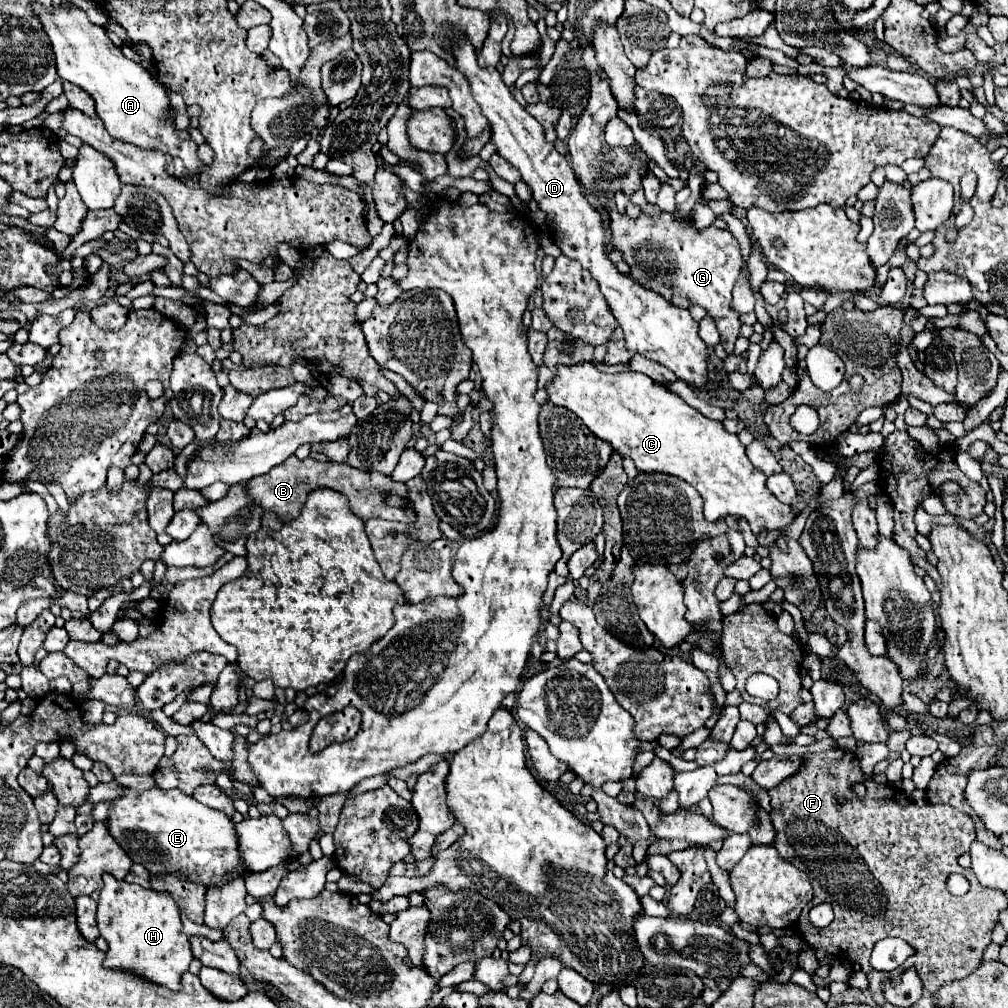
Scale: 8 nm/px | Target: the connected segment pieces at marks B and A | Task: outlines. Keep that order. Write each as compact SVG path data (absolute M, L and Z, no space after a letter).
M290 456L286 462L282 462L282 466L274 466L274 470L246 482L244 488L250 500L254 500L264 512L274 512L280 518L280 522L290 522L292 518L296 518L300 514L306 494L316 488L332 488L336 492L342 492L350 500L352 512L364 522L372 518L382 518L382 520L398 520L398 522L410 524L416 520L416 512L410 506L394 508L384 500L384 494L396 494L406 498L406 486L402 482L394 482L390 476L384 476L378 472L356 470L348 464L316 462L312 458L298 460L296 456Z
M70 2L60 4L58 8L32 4L32 10L40 18L40 24L50 38L56 56L58 76L80 86L94 98L98 118L104 122L106 130L114 138L132 142L142 148L156 148L170 156L178 156L190 172L196 172L204 166L196 156L196 142L188 136L188 132L176 132L172 122L160 120L164 108L170 104L164 86L158 84L134 60L126 58L122 50L106 36L106 30L92 24L80 6Z

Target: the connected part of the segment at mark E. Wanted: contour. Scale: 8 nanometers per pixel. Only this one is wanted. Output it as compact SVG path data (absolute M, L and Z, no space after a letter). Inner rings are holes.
M122 788L122 796L110 800L106 826L122 850L148 868L150 874L186 874L202 886L224 886L234 874L244 874L238 860L236 830L224 812L212 810L182 790L138 792Z

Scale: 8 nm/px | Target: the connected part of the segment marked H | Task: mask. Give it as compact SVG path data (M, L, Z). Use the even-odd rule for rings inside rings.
M104 874L102 880L104 888L100 890L98 900L98 930L108 942L104 966L122 968L170 990L180 990L180 976L192 962L192 950L188 936L182 932L180 910L174 898L170 898L170 894L158 894L152 888L116 880L112 874Z

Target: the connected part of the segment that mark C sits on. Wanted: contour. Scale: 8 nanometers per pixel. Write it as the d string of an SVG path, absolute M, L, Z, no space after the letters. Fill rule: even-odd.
M578 362L574 366L558 366L554 380L546 384L546 392L556 406L564 406L572 410L578 418L582 418L582 422L590 428L594 436L612 444L612 448L620 456L630 456L640 472L664 472L692 484L704 500L706 520L718 520L728 514L734 514L736 518L746 518L754 534L760 534L762 528L784 530L786 524L794 520L792 508L778 502L774 494L770 494L764 482L764 474L752 466L736 434L726 432L722 422L708 420L706 416L702 416L696 408L688 406L680 396L670 392L666 386L658 386L646 374L640 372L622 372L622 376L606 374L600 372L592 362Z

